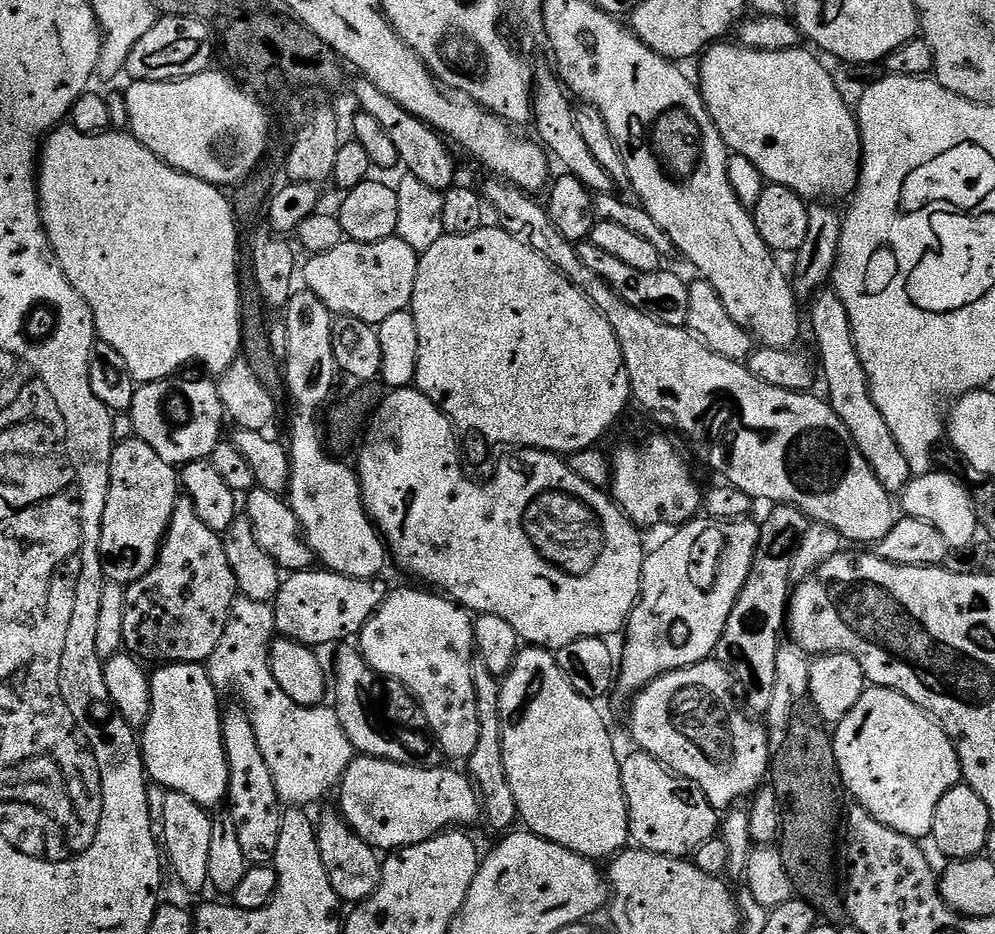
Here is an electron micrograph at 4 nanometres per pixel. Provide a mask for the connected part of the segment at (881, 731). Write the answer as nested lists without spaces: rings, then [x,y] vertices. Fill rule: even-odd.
[[[875,686],[865,687],[862,698],[858,698],[858,706],[846,714],[840,723],[835,725],[834,754],[840,771],[840,783],[853,796],[855,803],[864,808],[882,826],[894,830],[903,836],[920,842],[931,837],[934,810],[938,810],[938,802],[950,789],[961,783],[960,756],[956,753],[956,745],[951,736],[944,731],[938,720],[933,720],[910,698],[889,688]]]

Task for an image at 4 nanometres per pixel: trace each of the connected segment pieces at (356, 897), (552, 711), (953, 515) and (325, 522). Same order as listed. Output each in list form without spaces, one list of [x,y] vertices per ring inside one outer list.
[[[335,807],[328,808],[321,814],[316,824],[318,850],[322,854],[322,866],[326,870],[326,878],[330,878],[330,886],[334,886],[337,901],[355,906],[374,894],[380,884],[381,857],[377,849],[371,848],[365,840],[344,821]]]
[[[531,646],[517,652],[511,672],[503,677],[500,693],[502,694],[502,758],[506,762],[506,778],[510,782],[510,790],[514,790],[516,811],[522,824],[524,820],[523,827],[536,836],[546,838],[574,854],[587,856],[589,860],[597,862],[607,861],[616,853],[625,851],[629,847],[630,837],[628,835],[628,807],[620,781],[621,757],[616,756],[616,748],[612,745],[612,736],[608,733],[608,724],[604,721],[603,714],[596,709],[597,705],[582,694],[578,694],[578,690],[574,690],[574,686],[570,686],[570,678],[566,678],[566,674],[562,674],[555,655],[549,649]]]
[[[933,470],[921,476],[913,476],[903,492],[899,493],[898,504],[903,515],[930,522],[930,526],[934,526],[934,530],[939,530],[942,538],[946,538],[949,549],[971,548],[977,543],[978,525],[972,492],[962,481],[955,480],[948,472]]]
[[[296,408],[292,412],[292,444],[288,453],[290,470],[286,499],[300,523],[300,531],[308,543],[313,557],[320,560],[329,572],[337,572],[355,580],[375,580],[381,575],[386,560],[386,545],[376,527],[368,509],[364,506],[364,496],[360,492],[360,477],[351,467],[344,465],[343,459],[337,458],[326,447],[326,436],[322,424],[316,421],[316,412],[312,408]]]

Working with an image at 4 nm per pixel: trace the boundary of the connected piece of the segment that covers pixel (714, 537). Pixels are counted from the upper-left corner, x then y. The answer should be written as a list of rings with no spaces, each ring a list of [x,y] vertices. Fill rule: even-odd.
[[[697,518],[689,520],[687,524],[679,525],[676,532],[669,540],[664,540],[656,549],[649,551],[644,558],[644,569],[642,570],[642,582],[640,583],[640,598],[637,600],[634,610],[628,615],[626,625],[626,635],[624,640],[624,657],[621,655],[618,660],[618,692],[627,698],[635,697],[641,688],[645,688],[650,682],[654,682],[660,676],[665,676],[668,672],[673,672],[679,668],[688,668],[691,664],[700,664],[709,659],[715,653],[718,642],[722,638],[722,630],[726,630],[726,622],[730,618],[730,610],[734,610],[734,602],[746,586],[746,578],[750,574],[750,566],[754,562],[756,547],[760,541],[760,524],[752,518],[743,520],[714,520],[711,518]]]

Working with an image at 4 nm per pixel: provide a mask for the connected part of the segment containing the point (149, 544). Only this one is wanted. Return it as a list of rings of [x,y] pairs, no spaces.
[[[133,438],[113,447],[100,539],[100,561],[105,577],[111,583],[133,584],[156,565],[160,543],[168,533],[181,495],[182,485],[177,469],[162,462],[146,441]]]

